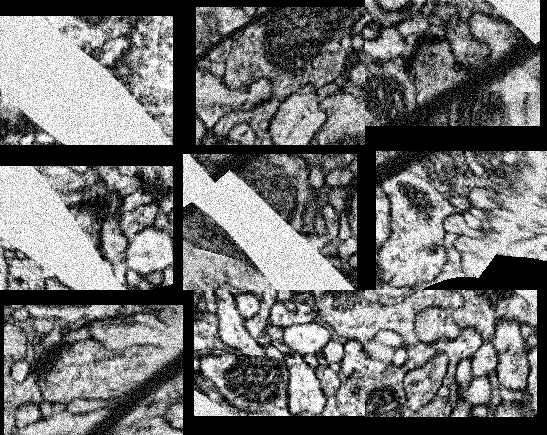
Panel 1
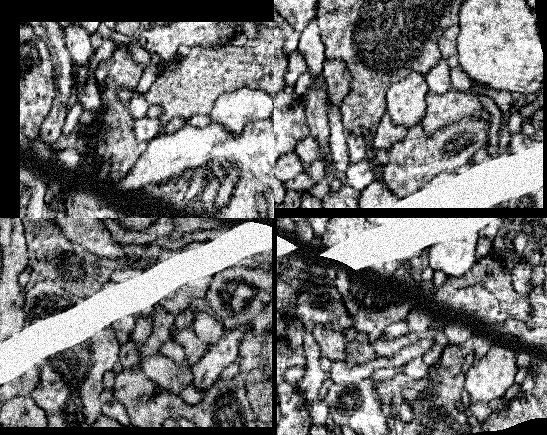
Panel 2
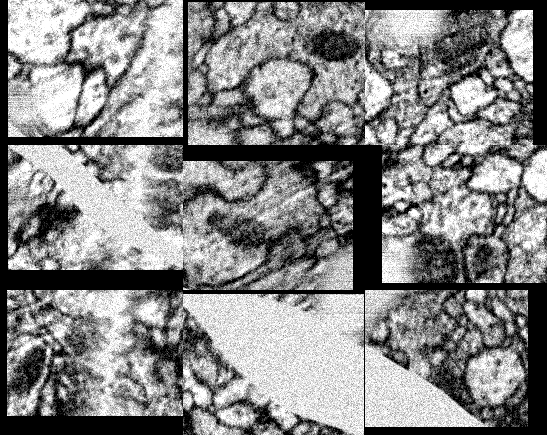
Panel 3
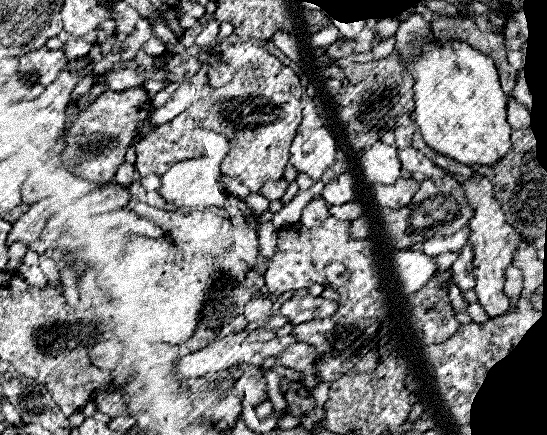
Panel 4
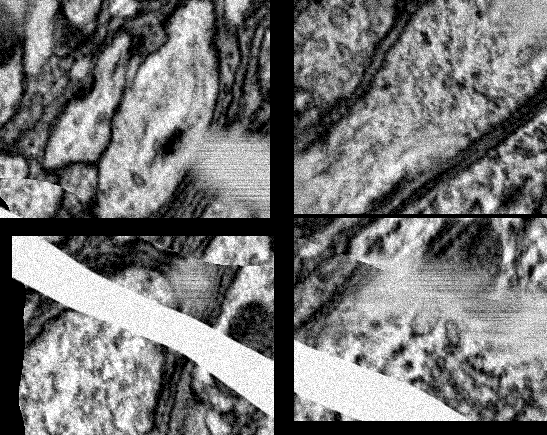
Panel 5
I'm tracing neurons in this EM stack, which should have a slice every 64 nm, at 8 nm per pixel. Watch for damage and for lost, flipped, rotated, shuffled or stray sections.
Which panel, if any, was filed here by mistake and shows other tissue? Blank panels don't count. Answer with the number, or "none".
5

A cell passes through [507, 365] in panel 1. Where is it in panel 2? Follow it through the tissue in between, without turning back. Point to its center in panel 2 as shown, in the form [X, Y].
[333, 345]

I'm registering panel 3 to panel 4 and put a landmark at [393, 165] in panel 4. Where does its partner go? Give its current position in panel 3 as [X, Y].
[487, 89]

